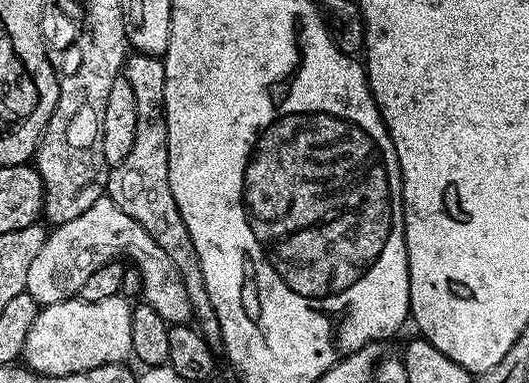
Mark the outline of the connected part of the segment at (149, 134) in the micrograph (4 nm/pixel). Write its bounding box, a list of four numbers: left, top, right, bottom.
[106,52,222,346]

